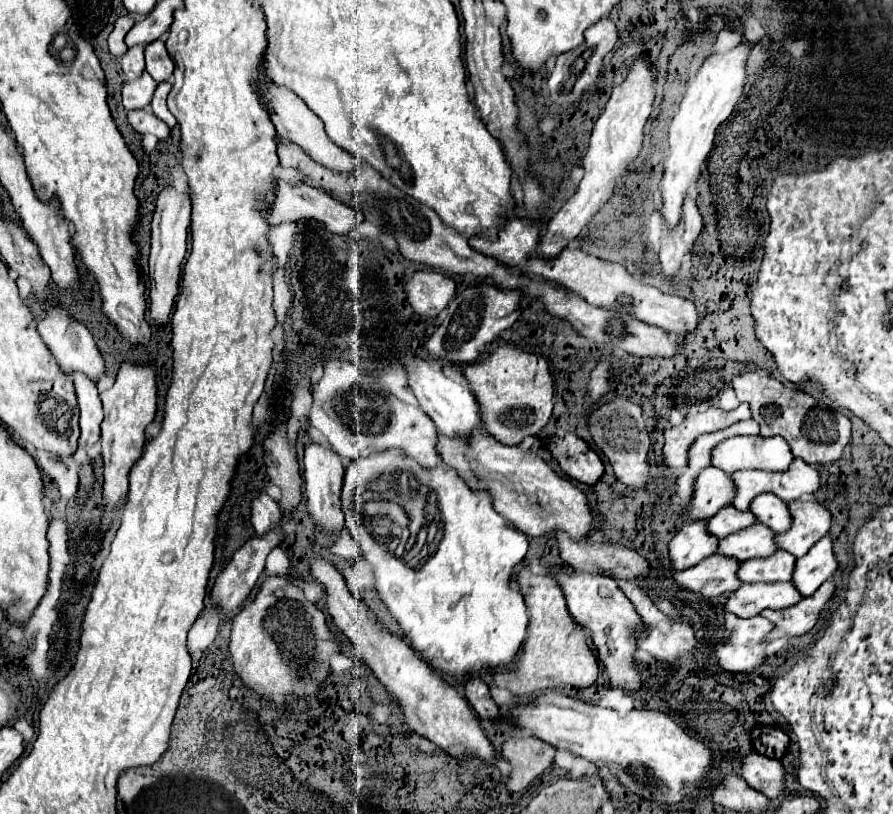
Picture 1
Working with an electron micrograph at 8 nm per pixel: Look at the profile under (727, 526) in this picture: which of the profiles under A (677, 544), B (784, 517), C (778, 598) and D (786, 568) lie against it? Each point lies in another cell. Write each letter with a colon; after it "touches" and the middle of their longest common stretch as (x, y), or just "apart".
A: touches (709, 531)
B: touches (753, 514)
C: apart
D: apart

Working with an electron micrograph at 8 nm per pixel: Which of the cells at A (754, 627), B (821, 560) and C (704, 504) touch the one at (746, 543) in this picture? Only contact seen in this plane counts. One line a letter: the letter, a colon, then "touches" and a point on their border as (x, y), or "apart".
A: apart
B: apart
C: apart

